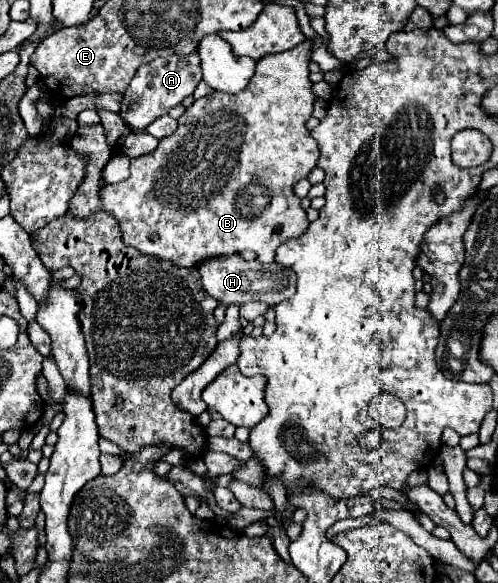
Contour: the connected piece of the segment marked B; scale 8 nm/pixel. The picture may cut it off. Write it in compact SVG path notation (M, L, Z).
M306 38L292 50L260 58L244 92L212 92L196 100L178 118L178 130L172 136L162 138L154 152L130 160L130 176L124 182L108 184L100 190L100 208L118 220L124 244L142 254L190 268L204 258L240 254L244 250L254 250L260 262L270 264L282 242L302 236L310 222L292 186L308 178L318 162L318 144L306 130L312 102L316 100L308 78L312 46L314 40Z

